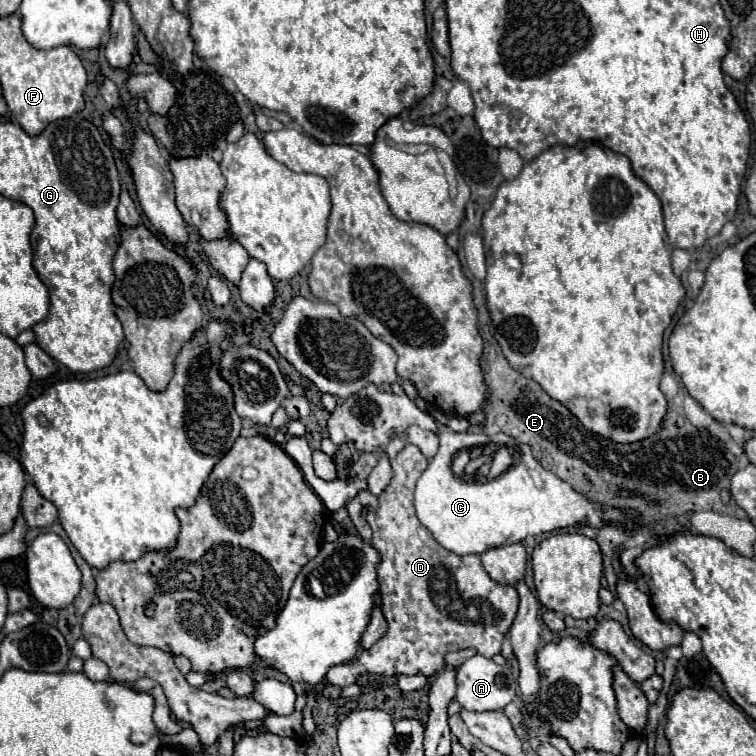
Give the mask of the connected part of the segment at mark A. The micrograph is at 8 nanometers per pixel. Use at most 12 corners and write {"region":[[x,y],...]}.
{"region":[[482,655],[458,667],[456,701],[476,713],[516,699],[506,665]]}

